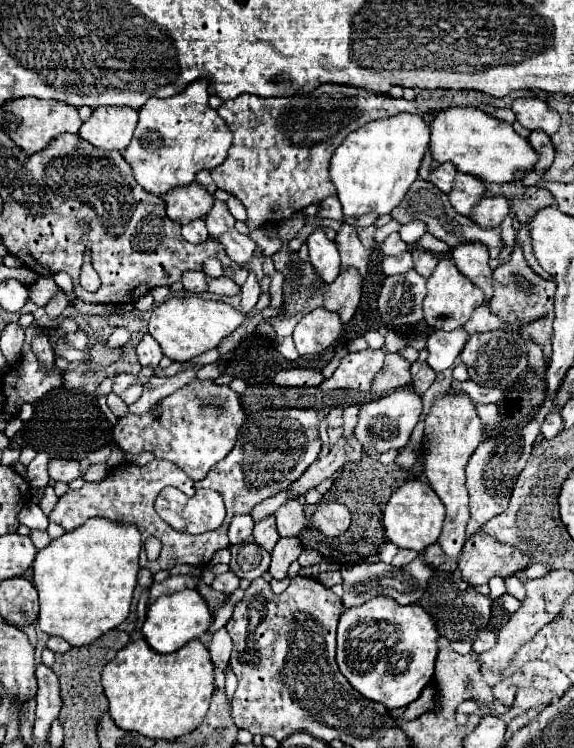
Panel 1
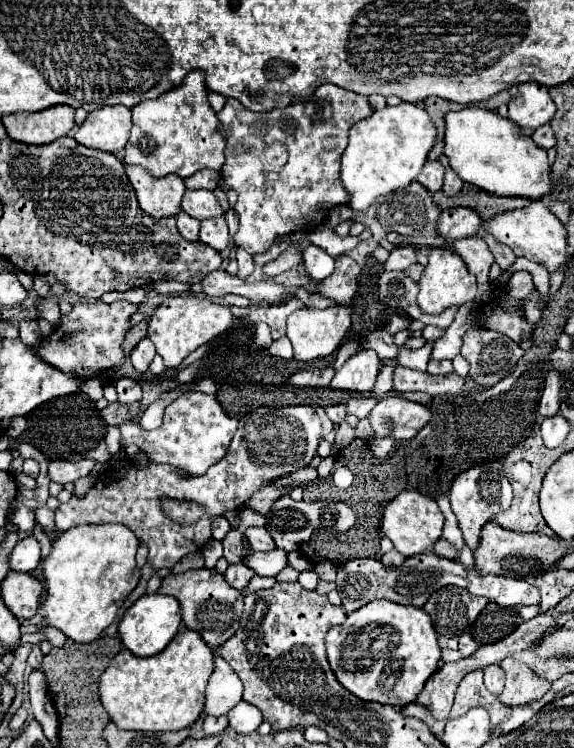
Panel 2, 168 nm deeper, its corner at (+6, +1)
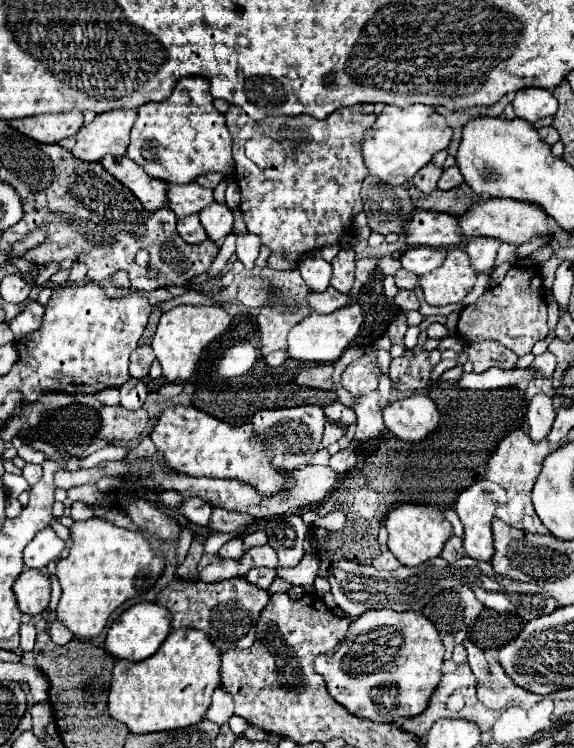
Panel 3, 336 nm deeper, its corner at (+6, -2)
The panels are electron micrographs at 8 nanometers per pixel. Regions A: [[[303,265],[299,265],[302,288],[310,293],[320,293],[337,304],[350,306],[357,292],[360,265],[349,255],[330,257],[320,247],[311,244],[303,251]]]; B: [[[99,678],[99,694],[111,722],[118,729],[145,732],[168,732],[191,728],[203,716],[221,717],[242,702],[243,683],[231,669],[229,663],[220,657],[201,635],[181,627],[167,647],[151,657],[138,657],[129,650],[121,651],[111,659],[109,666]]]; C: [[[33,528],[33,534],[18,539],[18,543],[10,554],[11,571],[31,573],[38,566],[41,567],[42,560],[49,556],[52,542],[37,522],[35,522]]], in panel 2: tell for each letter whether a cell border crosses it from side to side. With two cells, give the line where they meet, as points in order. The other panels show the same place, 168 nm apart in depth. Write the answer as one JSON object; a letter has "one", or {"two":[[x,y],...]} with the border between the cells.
{"A":{"two":[[334,257],[332,273],[322,280],[312,280],[305,273],[305,270]]},"B":{"two":[[216,652],[213,655],[213,670],[205,687],[203,715]]},"C":{"two":[[32,534],[40,546],[40,556],[42,559]]}}

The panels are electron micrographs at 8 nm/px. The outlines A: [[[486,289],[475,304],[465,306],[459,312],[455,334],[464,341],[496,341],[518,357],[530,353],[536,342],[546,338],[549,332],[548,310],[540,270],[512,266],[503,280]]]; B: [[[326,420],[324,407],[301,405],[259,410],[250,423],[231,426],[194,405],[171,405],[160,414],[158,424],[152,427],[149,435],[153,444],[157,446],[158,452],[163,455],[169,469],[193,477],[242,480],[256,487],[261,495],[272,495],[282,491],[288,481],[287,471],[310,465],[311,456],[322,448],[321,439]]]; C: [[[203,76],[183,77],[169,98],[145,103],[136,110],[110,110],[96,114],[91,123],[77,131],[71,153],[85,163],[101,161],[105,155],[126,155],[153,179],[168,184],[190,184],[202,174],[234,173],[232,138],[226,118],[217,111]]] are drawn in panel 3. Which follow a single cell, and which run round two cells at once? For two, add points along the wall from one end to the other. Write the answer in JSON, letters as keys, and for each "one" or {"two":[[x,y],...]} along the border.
{"A":"one","B":{"two":[[250,422],[252,434],[264,446],[268,462],[276,469],[286,471]]},"C":{"two":[[136,110],[129,133],[126,154]]}}

